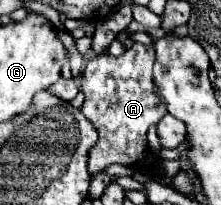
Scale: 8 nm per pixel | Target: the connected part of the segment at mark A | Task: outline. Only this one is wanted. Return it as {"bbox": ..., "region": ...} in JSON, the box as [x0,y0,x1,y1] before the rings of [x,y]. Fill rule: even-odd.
{"bbox":[79,42,167,176],"region":[[[135,42],[121,56],[101,54],[87,62],[79,76],[79,88],[85,94],[81,112],[99,132],[99,142],[91,148],[89,172],[97,174],[111,164],[125,164],[137,170],[149,170],[151,176],[157,172],[157,160],[147,154],[147,130],[167,114],[163,102],[155,94],[153,84],[153,46]]]}

